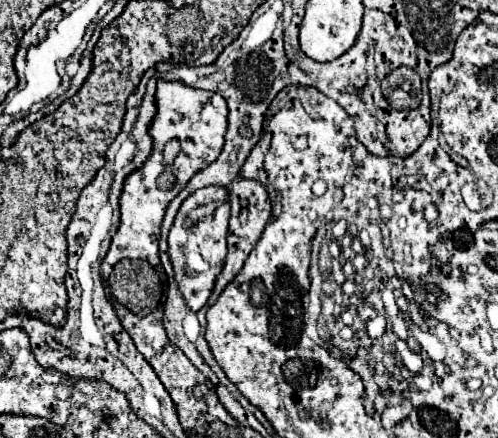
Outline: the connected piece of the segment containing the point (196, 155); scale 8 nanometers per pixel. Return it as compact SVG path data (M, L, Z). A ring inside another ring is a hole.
M160 79L156 85L156 115L148 127L152 137L152 155L148 161L132 171L120 193L120 227L112 237L110 249L106 253L100 271L103 279L114 273L114 265L122 259L138 259L146 263L158 261L158 239L160 239L160 223L168 203L182 191L182 187L190 181L194 173L216 161L224 145L226 133L226 101L216 91L192 89L184 83L172 83ZM176 139L180 143L178 155L166 163L164 147L168 141Z

